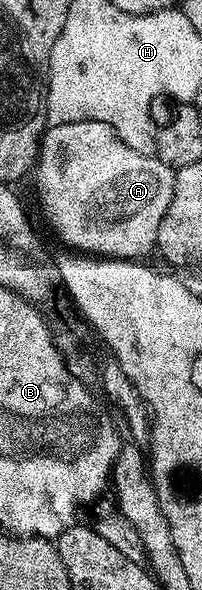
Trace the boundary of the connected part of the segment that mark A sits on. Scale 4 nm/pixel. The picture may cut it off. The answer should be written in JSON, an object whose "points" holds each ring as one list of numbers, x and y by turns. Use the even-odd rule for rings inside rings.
{"points":[[82,120,73,123,52,123,40,137,39,156,33,172,37,194,43,206,43,212,51,224,52,230,65,244,72,246,72,251,86,255,110,256,116,260,134,260,147,258,150,252,154,253,157,248,157,230,161,230,161,218,165,218,165,210,169,210,169,202,173,202,173,190,175,189,176,169,161,162,159,157,147,152,138,152,129,146,125,146,123,136,113,130,108,123,96,120]]}

